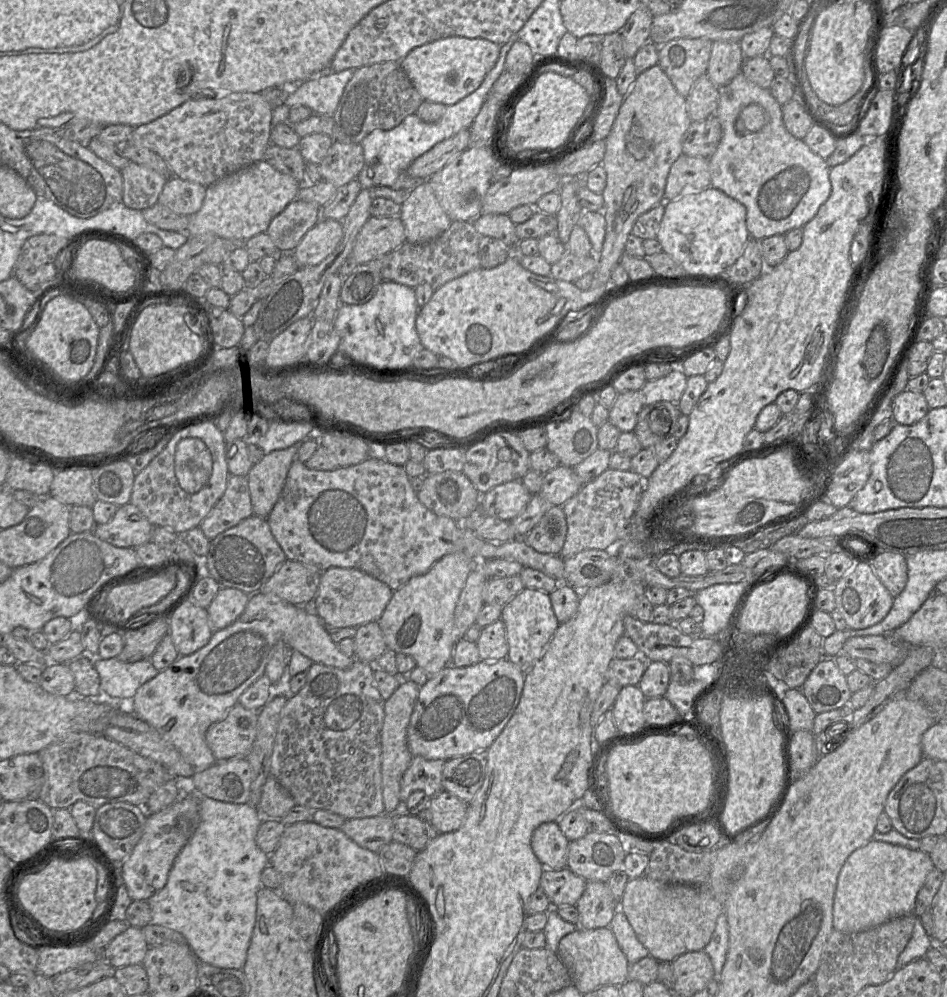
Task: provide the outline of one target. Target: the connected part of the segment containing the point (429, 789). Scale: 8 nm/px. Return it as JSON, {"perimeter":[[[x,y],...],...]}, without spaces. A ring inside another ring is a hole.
{"perimeter":[[[415,756],[411,764],[404,772],[400,783],[400,801],[406,801],[414,791],[423,791],[425,795],[434,797],[443,791],[442,771],[447,760],[426,759],[422,756]]]}

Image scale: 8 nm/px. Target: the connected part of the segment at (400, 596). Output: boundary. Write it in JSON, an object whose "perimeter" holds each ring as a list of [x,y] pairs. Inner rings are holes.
{"perimeter":[[[458,550],[443,556],[422,575],[416,575],[397,590],[379,620],[388,650],[410,655],[417,667],[432,676],[451,663],[454,640],[454,611],[460,594],[478,559]]]}

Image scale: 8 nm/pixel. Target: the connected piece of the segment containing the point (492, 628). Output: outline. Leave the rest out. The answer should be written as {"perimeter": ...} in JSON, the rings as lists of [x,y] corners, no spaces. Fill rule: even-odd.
{"perimeter":[[[499,619],[485,626],[476,645],[480,661],[497,661],[507,658],[509,646],[504,622]]]}

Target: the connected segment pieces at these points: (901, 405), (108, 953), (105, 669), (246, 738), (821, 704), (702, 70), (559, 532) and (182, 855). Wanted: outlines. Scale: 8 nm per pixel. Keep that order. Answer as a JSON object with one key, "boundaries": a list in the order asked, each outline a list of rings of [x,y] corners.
{"boundaries":[[[[906,389],[893,400],[893,419],[901,425],[912,425],[920,421],[929,409],[923,392]]],[[[128,926],[108,944],[101,957],[112,969],[143,964],[149,947],[142,929]]],[[[96,656],[93,665],[100,677],[102,695],[123,701],[130,701],[140,686],[159,673],[150,659],[125,663],[116,657],[102,659]]],[[[233,706],[224,718],[206,731],[206,743],[216,761],[246,757],[257,733],[258,711]]],[[[823,657],[801,687],[816,714],[842,708],[852,695],[847,676],[837,667],[834,658]]],[[[678,38],[658,49],[658,65],[676,91],[687,97],[695,82],[706,74],[713,41],[708,38]]],[[[551,506],[525,536],[525,542],[540,553],[560,555],[566,534],[567,522],[562,506]]],[[[200,796],[199,813],[199,825],[189,841],[185,844],[185,846],[181,849],[175,858],[164,888],[147,900],[152,912],[152,919],[150,924],[164,926],[181,933],[185,937],[187,944],[199,961],[203,961],[219,968],[243,970],[256,921],[257,893],[260,888],[263,887],[260,875],[264,868],[270,864],[270,855],[264,853],[256,843],[256,834],[259,826],[263,821],[263,817],[260,814],[259,808],[257,809],[250,804],[228,803],[215,800],[207,796]]]]}

